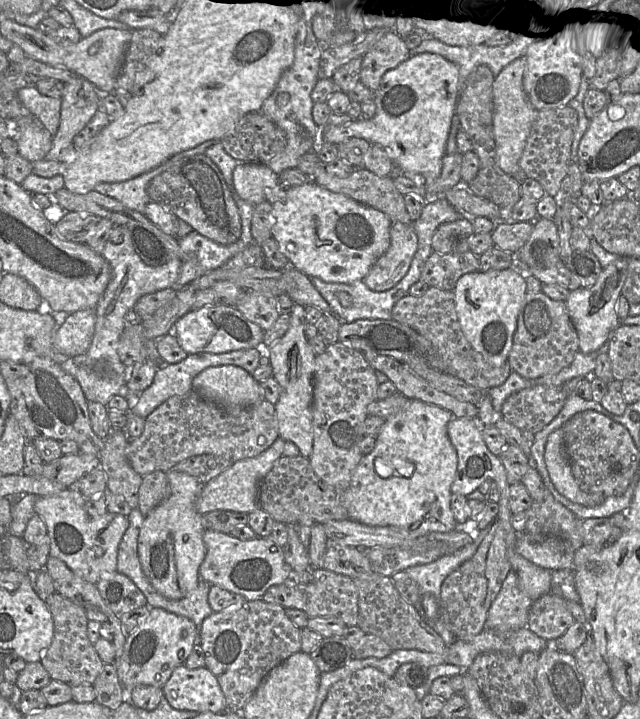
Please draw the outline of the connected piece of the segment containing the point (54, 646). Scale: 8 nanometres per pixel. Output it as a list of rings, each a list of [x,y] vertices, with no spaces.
[[[55,592],[46,599],[46,604],[52,614],[54,636],[51,645],[41,659],[41,663],[48,671],[51,679],[59,680],[77,686],[93,685],[100,675],[104,662],[99,657],[87,635],[86,609]]]

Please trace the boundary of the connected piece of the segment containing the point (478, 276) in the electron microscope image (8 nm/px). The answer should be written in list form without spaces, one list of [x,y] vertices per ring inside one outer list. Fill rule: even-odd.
[[[517,267],[467,273],[458,279],[453,291],[459,323],[468,342],[490,364],[504,365],[527,291],[526,275]]]

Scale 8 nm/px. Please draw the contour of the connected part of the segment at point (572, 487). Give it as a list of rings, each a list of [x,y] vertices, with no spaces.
[[[562,427],[548,436],[544,458],[553,485],[565,498],[586,507],[595,507],[605,501],[603,494],[586,493],[577,484],[566,455]]]

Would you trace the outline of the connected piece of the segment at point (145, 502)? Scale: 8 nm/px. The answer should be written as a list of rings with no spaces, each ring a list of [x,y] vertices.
[[[157,470],[142,477],[139,488],[139,505],[141,513],[146,516],[170,495],[167,473]]]

